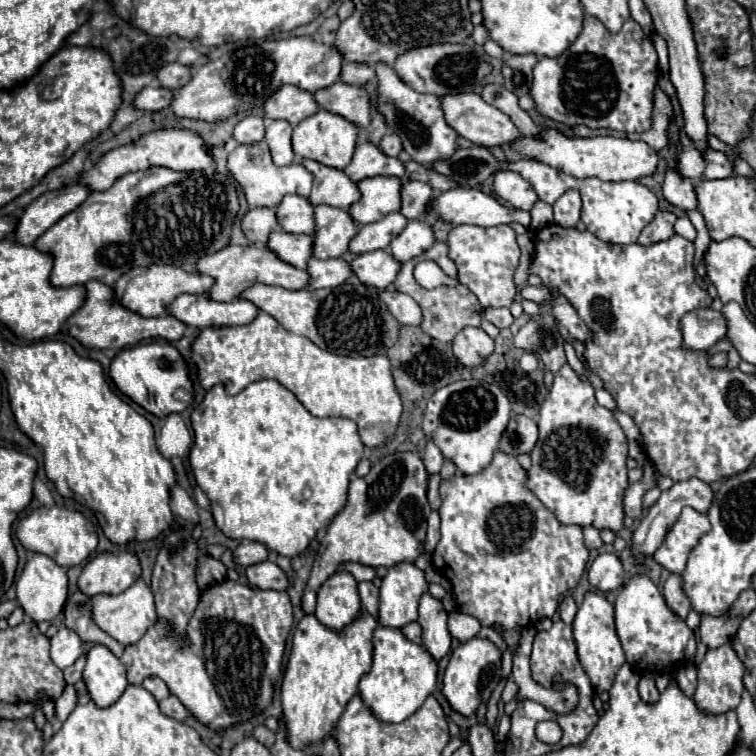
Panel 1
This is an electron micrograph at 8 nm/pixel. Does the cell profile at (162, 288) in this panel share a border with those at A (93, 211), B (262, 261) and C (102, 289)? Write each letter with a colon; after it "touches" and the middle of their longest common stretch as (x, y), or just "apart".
A: touches (152, 264)
B: touches (209, 276)
C: touches (131, 309)

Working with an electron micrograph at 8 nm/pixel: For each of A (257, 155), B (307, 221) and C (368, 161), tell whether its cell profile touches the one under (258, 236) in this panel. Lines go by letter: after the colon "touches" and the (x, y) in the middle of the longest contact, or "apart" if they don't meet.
A: touches (262, 206)
B: touches (277, 217)
C: apart

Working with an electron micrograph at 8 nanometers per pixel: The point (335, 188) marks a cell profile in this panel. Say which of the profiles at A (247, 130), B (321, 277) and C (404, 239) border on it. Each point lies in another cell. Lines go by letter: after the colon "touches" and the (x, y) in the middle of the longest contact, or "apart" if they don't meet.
A: apart
B: apart
C: apart

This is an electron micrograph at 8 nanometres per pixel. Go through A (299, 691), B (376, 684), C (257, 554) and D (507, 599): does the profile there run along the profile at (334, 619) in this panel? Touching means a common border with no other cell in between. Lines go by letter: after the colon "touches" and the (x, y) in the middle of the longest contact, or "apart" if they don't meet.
A: touches (331, 628)
B: apart
C: apart
D: apart

